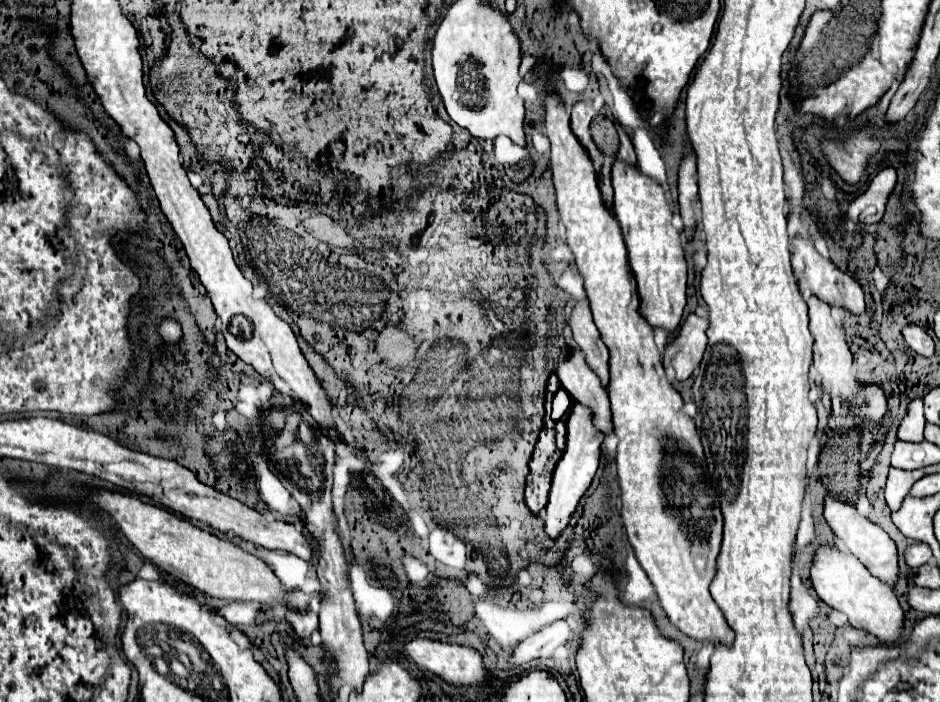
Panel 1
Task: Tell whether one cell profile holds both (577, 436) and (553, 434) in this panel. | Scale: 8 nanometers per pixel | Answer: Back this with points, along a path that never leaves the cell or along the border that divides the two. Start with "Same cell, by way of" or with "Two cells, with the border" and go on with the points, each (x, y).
Two cells, with the border (544, 511), (549, 500), (551, 481), (556, 464), (564, 455), (566, 434), (568, 432), (566, 422), (571, 414), (571, 409)

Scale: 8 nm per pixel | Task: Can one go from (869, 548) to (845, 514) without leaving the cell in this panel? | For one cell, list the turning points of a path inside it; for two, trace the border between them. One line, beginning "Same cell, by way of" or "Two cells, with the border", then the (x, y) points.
Same cell, by way of (856, 532)

